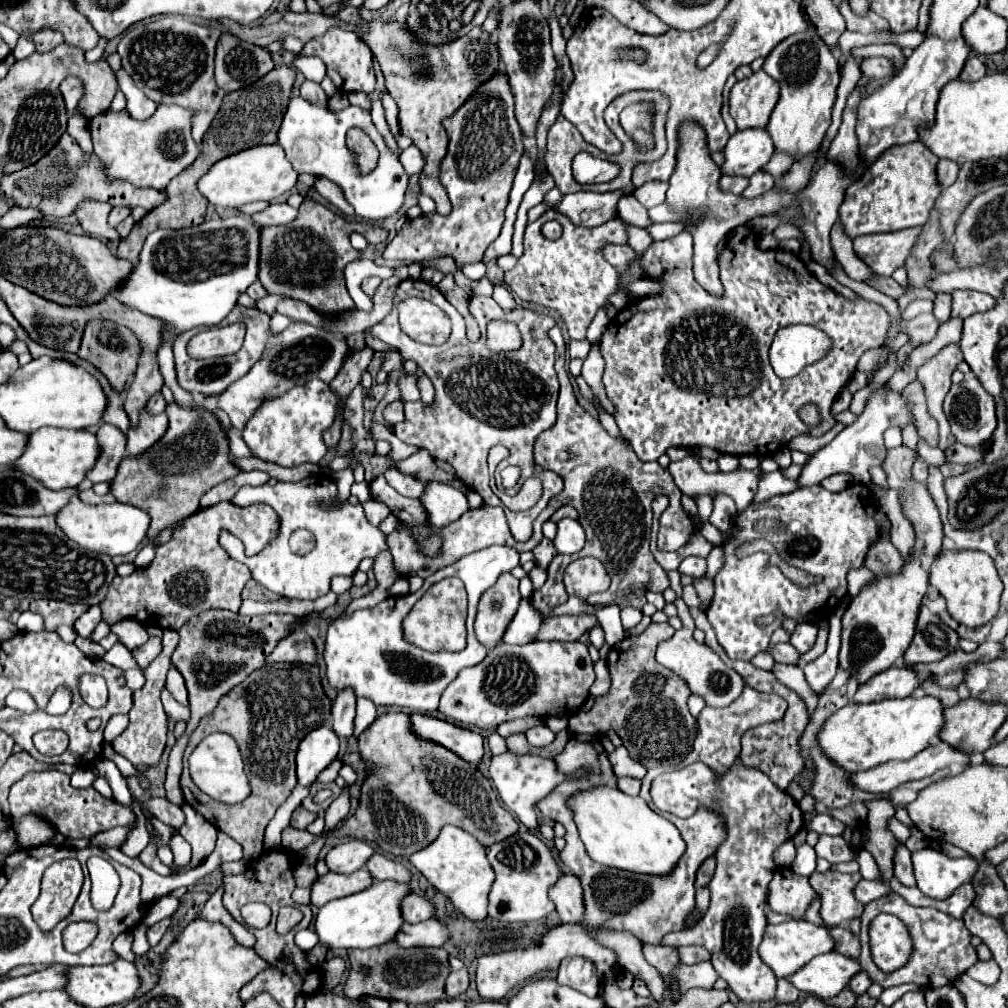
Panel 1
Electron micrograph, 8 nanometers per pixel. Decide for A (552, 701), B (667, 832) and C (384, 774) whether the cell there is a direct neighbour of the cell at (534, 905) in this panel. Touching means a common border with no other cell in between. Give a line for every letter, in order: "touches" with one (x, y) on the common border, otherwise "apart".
A: apart
B: apart
C: touches (502, 840)

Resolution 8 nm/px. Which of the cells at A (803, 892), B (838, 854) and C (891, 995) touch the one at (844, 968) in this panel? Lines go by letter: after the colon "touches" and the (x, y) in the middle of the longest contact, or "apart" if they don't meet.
A: apart
B: apart
C: apart

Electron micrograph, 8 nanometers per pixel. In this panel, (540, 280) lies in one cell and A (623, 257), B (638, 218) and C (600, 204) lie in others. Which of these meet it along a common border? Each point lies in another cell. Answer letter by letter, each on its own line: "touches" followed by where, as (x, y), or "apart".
A: touches (605, 245)
B: touches (624, 220)
C: touches (584, 226)

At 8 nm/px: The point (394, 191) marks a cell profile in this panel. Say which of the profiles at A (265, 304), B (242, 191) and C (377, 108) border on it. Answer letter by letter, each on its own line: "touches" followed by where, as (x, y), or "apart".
A: apart
B: touches (287, 159)
C: touches (382, 135)

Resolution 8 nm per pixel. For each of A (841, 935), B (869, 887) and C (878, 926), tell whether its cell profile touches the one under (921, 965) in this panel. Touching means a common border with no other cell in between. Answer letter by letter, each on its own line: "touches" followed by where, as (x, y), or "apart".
A: touches (860, 947)
B: touches (879, 897)
C: touches (869, 942)

